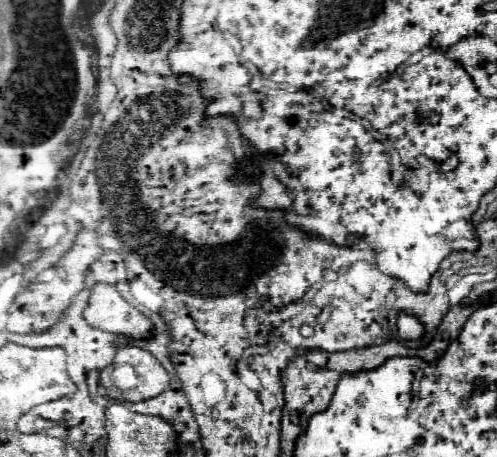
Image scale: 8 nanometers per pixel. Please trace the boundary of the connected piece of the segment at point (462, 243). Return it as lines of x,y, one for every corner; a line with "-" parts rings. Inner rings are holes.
459,238
455,240
455,247
451,247
451,251
466,250
474,252
479,248
479,241
477,239

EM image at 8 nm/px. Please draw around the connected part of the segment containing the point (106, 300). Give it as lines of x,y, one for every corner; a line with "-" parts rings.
96,284
92,288
84,318
94,328
132,340
148,340
154,332
152,320
136,310
132,304
128,304
110,284

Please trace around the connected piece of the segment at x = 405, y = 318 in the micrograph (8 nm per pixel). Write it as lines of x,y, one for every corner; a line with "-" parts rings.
400,314
398,316
398,334
404,338
404,340
416,340
424,334
424,326
410,314

